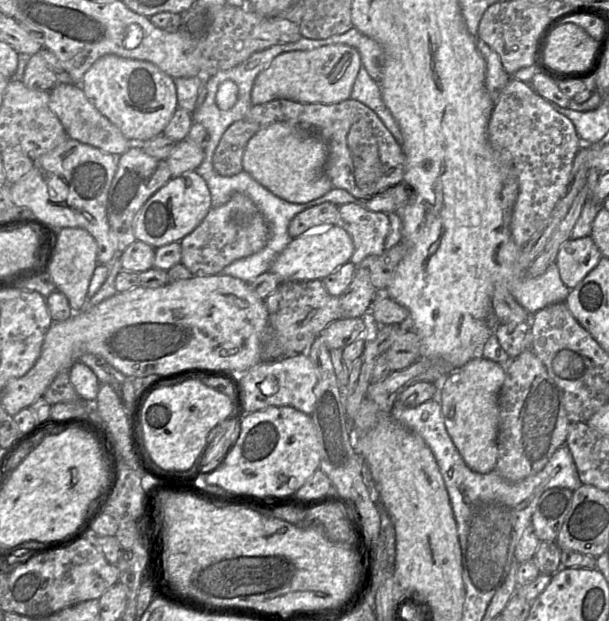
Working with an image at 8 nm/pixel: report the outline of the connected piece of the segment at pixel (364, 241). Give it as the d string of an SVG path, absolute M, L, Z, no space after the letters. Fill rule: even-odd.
M360 203L339 206L337 226L351 237L354 252L350 259L357 266L370 255L382 255L402 241L399 213L372 212Z

